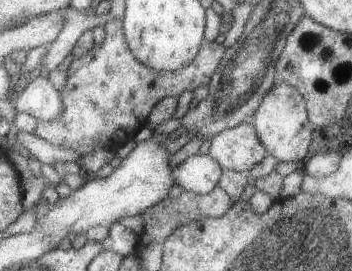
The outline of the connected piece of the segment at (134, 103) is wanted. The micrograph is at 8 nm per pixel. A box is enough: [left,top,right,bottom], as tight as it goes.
[34,20,226,156]

